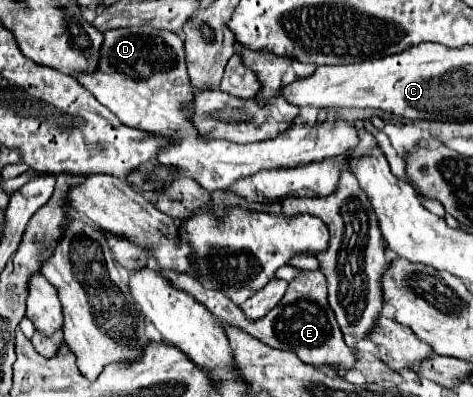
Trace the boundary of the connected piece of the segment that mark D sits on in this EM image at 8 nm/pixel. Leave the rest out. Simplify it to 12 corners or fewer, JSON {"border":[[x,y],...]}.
{"border":[[106,31],[78,81],[126,127],[166,139],[156,159],[206,191],[360,143],[348,121],[252,145],[204,139],[186,113],[184,41]]}

